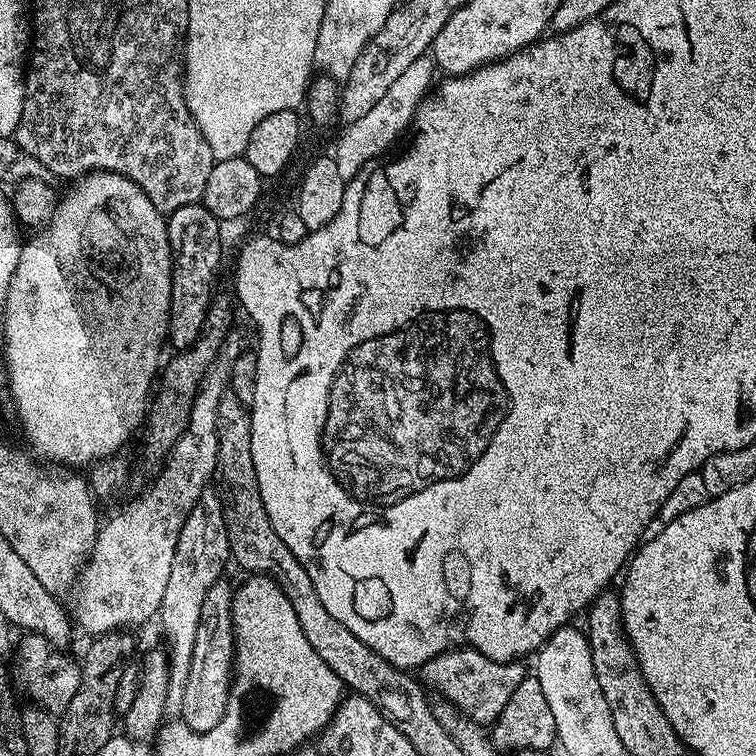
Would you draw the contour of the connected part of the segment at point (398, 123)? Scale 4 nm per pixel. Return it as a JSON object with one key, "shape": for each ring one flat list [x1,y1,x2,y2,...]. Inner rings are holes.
{"shape":[[425,58,412,63,368,113,362,114,358,122,349,124,343,129,345,132,341,134,340,141,336,144,334,155,338,162,338,170,345,182,361,175,365,171,364,163,367,160,382,155,407,128,409,131,413,127,416,112,433,87,432,72,434,73,434,64,431,59]]}

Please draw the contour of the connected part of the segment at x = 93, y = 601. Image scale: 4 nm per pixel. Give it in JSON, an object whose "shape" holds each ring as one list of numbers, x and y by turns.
{"shape":[[235,338,225,343,200,385,182,438,178,438,172,453,155,473,156,481,113,520,99,525,92,555,81,571,74,592,74,620,79,631,81,628,89,632,89,637,135,629,135,624,144,624,159,613,162,594,166,594,166,582,170,578,170,566,174,562,174,550,178,546,178,534,182,534,190,510,194,510,198,498,209,487,208,479,211,476,213,479,216,472,218,402,229,391,229,371,241,351,242,345]]}

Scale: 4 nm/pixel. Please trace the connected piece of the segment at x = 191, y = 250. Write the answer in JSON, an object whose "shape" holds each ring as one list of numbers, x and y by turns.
{"shape":[[203,203,191,204,190,206,178,206,178,210,167,213,168,222,168,245,172,251,172,297,170,298,170,318,168,319,168,340,173,344,173,349,183,350,189,348,194,341,199,338,200,331,204,328,204,323,208,317,208,309,212,306,214,299,214,291,212,287,216,284,216,275,220,272,220,228,222,222,214,214,210,214,210,210,205,208]]}

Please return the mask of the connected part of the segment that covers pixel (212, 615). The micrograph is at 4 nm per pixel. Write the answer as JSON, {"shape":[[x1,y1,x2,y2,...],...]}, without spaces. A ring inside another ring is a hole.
{"shape":[[221,578,214,582,214,586,210,586,206,602,202,602,202,616,190,666,190,678,186,682,186,694,182,694,182,706,178,709,179,717,193,733,214,730,214,726,222,722,222,714,226,714,236,654,236,636,232,633,233,591,233,585,228,585,227,579]]}

